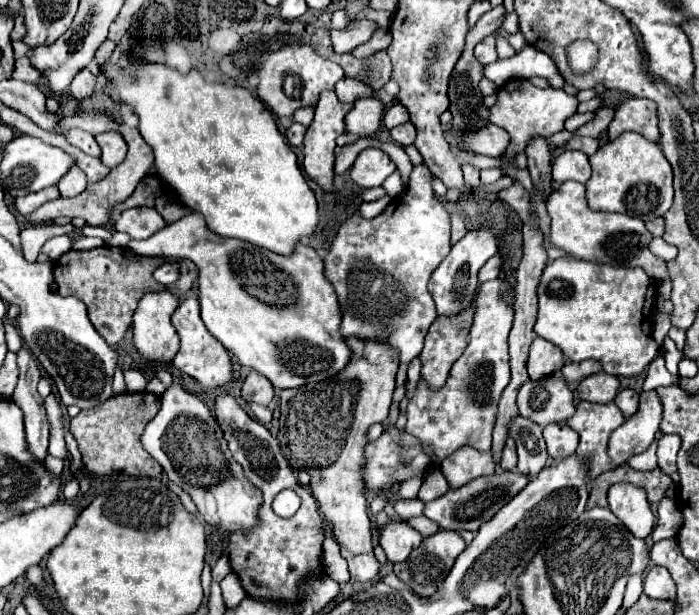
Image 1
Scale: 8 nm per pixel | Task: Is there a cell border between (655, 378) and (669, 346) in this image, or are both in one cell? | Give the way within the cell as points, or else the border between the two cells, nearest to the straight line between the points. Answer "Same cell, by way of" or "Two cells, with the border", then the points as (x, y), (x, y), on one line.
Two cells, with the border (661, 354), (665, 359), (667, 370), (669, 370), (671, 374), (678, 375)

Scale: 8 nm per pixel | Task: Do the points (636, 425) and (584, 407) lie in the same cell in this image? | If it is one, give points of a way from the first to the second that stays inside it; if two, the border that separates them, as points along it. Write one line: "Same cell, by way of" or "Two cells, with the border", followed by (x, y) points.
Two cells, with the border (619, 465), (615, 464), (609, 456), (608, 443), (611, 434), (626, 419)

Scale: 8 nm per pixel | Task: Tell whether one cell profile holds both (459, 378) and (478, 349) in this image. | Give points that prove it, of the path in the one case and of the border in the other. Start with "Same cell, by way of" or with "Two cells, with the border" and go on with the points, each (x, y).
Same cell, by way of (471, 364)

